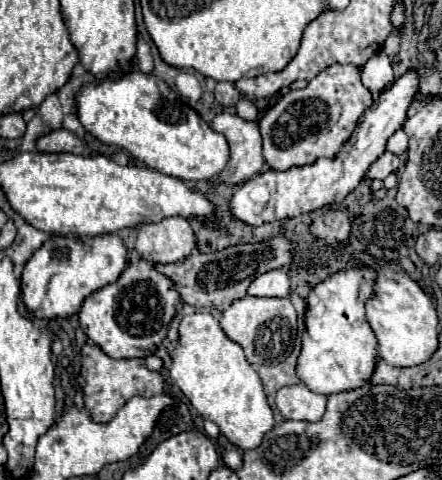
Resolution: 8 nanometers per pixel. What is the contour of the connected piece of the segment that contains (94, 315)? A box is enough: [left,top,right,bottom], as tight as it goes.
[79,260,179,358]

